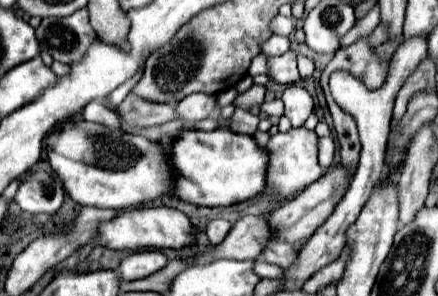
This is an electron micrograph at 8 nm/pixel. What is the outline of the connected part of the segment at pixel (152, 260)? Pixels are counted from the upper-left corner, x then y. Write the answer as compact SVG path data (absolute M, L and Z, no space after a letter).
M142 250L132 252L126 258L122 258L118 266L118 276L122 280L134 280L134 278L146 278L146 274L158 272L162 266L166 266L168 258L160 250Z

